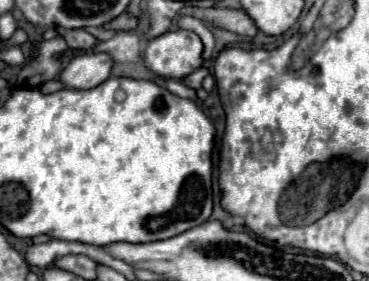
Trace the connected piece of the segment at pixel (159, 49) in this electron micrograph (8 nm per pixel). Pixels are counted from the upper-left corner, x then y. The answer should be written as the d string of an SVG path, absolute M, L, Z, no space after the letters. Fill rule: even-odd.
M168 30L148 42L144 50L144 64L160 78L184 80L202 66L202 52L204 44L196 32Z

